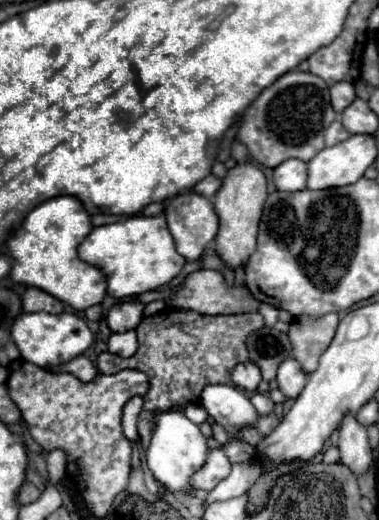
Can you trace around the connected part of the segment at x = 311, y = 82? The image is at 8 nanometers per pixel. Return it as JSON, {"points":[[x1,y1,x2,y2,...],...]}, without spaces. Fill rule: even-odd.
{"points":[[289,71,251,103,237,137,247,145,249,155,265,167,277,167,291,157,309,161,325,147,323,133,335,117,337,113,331,107,327,83,313,73]]}

